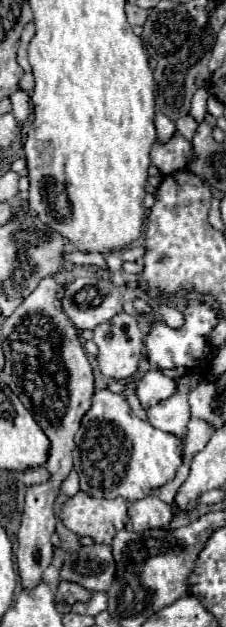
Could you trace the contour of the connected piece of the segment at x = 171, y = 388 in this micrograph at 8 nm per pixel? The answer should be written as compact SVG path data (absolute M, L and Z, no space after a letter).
M151 369L151 371L139 381L139 385L137 385L137 389L135 389L135 395L137 395L137 399L141 401L141 407L143 407L143 409L149 409L149 407L157 405L159 401L171 397L171 395L175 393L175 389L177 389L177 385L175 385L173 379L165 377L165 375L163 375L161 371L157 371L157 369Z

